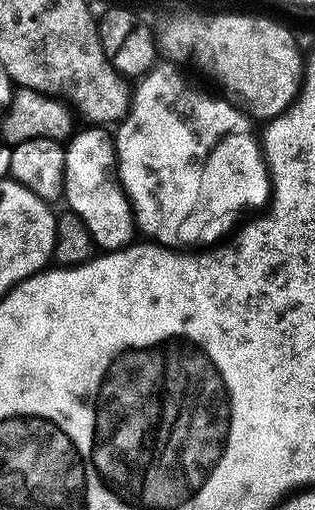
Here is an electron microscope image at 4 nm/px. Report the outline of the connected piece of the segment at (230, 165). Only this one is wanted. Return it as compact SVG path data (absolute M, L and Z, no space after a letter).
M161 62L149 69L144 76L136 81L135 87L131 92L131 103L125 117L116 125L115 143L117 145L117 178L121 182L121 188L125 192L129 204L133 208L133 219L135 228L142 237L148 238L152 243L164 244L166 248L178 250L193 250L198 246L209 246L222 238L228 237L234 231L238 223L237 215L245 207L260 209L268 205L271 195L271 185L269 182L269 169L265 167L265 161L259 147L259 136L253 127L254 121L240 108L234 106L228 99L220 95L208 96L205 92L200 92L197 88L192 88L185 81L185 76L180 72L178 65L173 62Z

